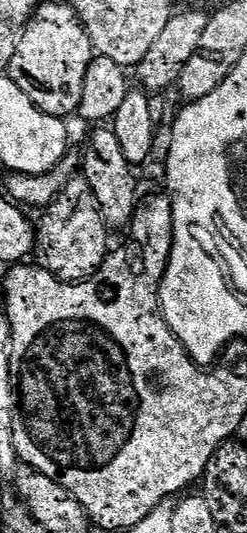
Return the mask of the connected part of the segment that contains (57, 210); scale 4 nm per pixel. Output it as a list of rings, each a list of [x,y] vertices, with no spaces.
[[[85,178],[70,180],[68,186],[57,199],[45,209],[46,216],[40,220],[40,236],[46,240],[45,267],[49,268],[53,276],[67,282],[88,280],[106,261],[111,251],[111,229],[108,227],[101,206],[97,202],[92,186]]]

